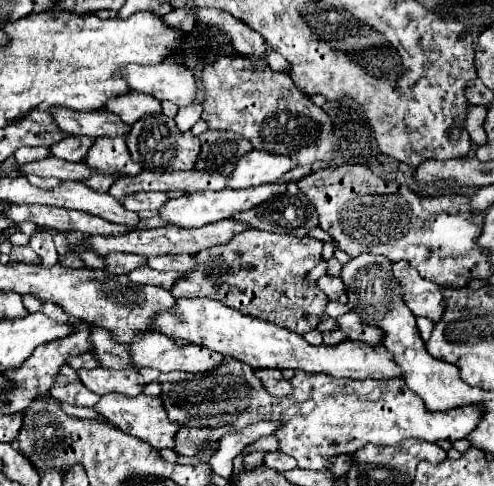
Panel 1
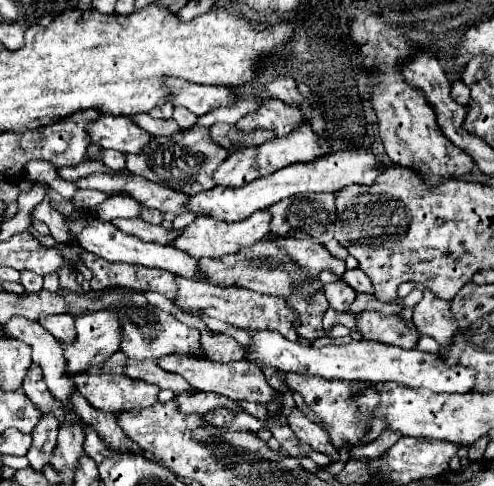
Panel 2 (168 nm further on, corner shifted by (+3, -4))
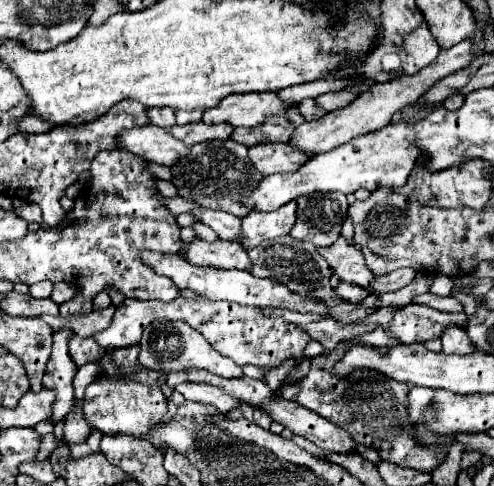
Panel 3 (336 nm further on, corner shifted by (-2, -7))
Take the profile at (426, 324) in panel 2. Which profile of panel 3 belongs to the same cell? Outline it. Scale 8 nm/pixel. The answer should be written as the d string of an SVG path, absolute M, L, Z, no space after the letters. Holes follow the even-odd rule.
M459 326L445 328L441 342L443 342L443 354L471 354L475 350L471 348L471 340L467 332Z

